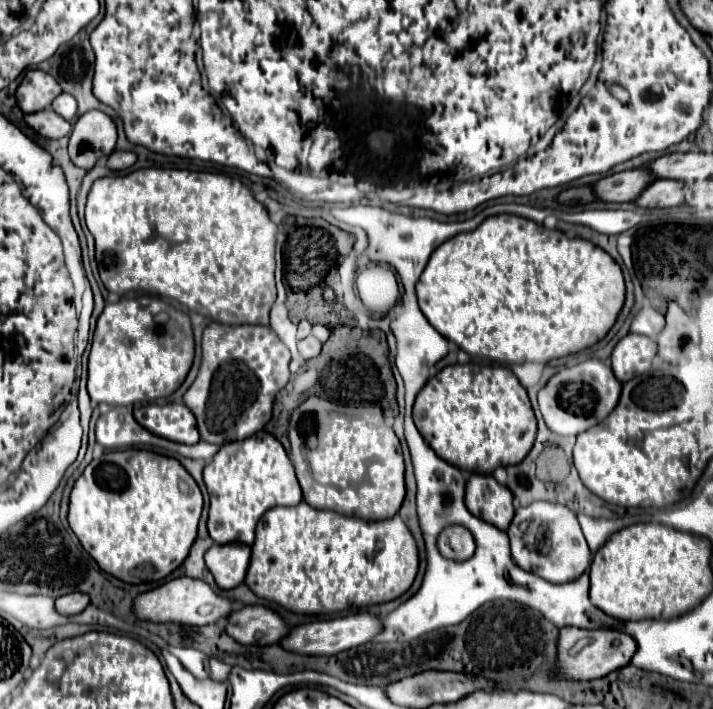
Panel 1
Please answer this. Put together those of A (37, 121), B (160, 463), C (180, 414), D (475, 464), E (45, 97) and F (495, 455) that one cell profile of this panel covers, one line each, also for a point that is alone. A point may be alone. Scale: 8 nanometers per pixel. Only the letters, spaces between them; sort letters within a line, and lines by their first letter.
A
B
C
D F
E

